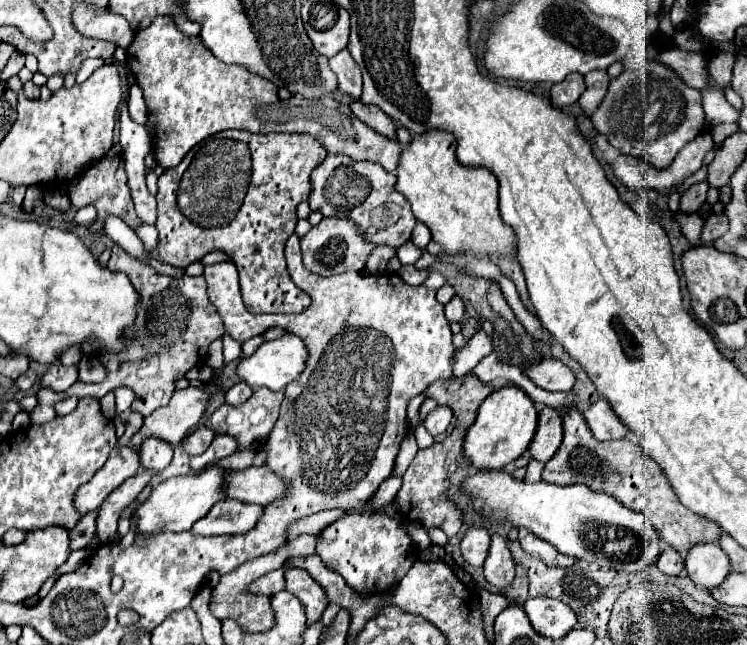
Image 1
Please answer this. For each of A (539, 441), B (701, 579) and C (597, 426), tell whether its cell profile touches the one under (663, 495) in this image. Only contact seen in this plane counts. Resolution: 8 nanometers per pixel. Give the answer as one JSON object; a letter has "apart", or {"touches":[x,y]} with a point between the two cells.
{"A":{"touches":[561,438]},"B":{"touches":[700,544]},"C":{"touches":[593,434]}}

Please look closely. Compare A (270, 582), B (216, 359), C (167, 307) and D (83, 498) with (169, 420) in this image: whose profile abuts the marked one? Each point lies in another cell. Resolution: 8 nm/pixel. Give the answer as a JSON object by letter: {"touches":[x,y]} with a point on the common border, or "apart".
{"A":"apart","B":"apart","C":{"touches":[161,407]},"D":{"touches":[132,447]}}

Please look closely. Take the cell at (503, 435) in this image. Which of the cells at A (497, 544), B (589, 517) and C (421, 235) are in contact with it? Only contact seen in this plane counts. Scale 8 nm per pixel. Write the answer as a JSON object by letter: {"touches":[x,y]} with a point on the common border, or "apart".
{"A":"apart","B":{"touches":[490,469]},"C":"apart"}

